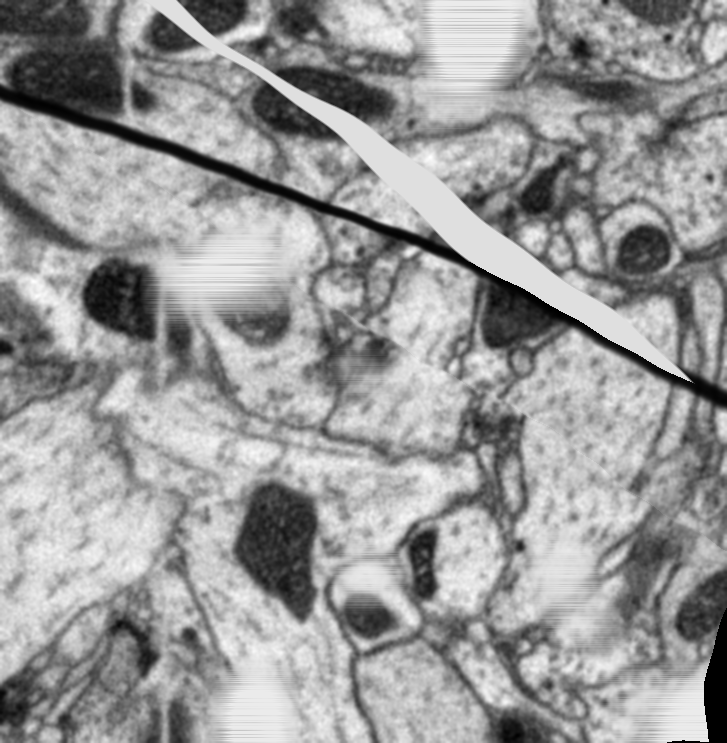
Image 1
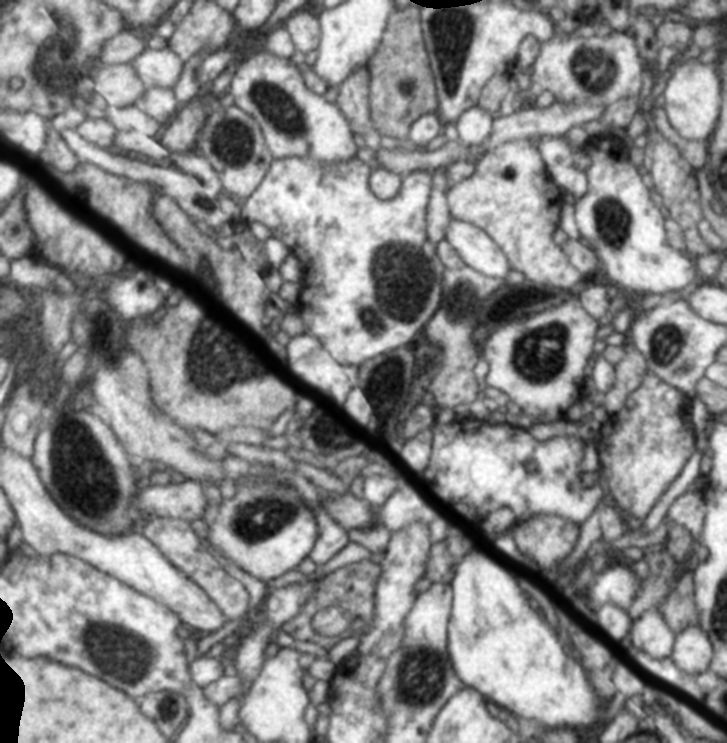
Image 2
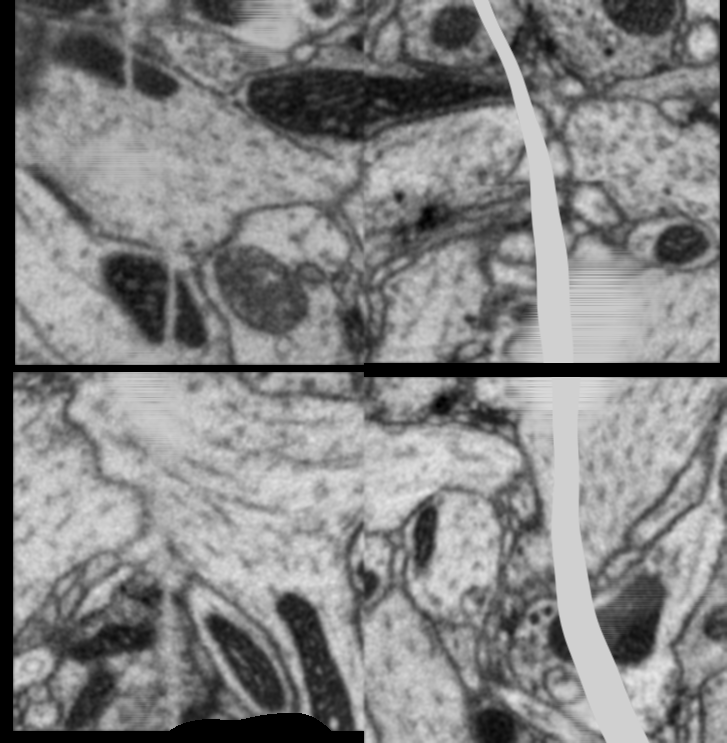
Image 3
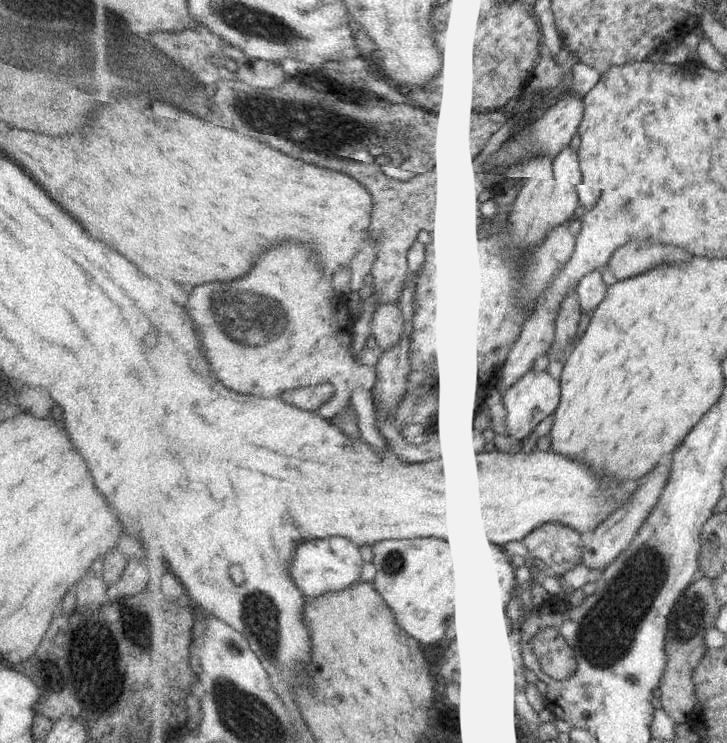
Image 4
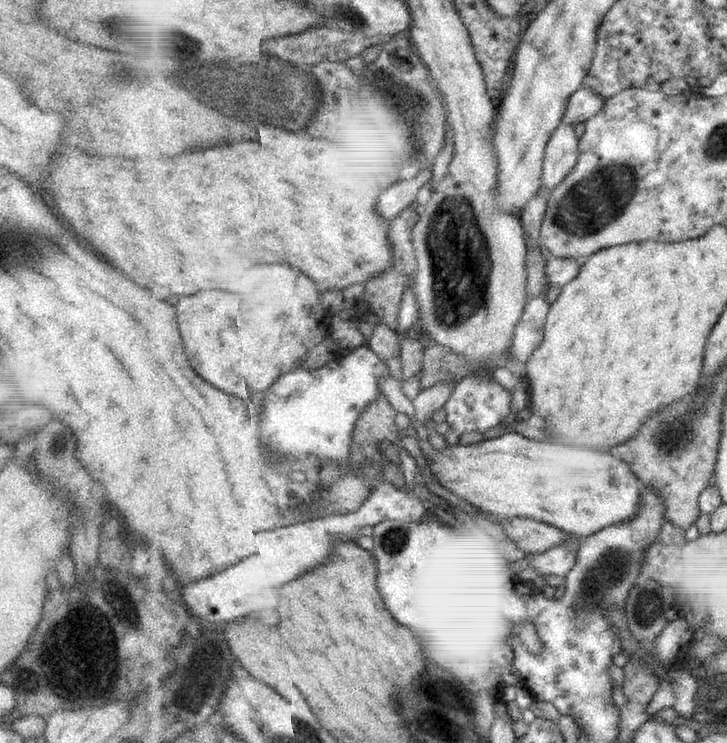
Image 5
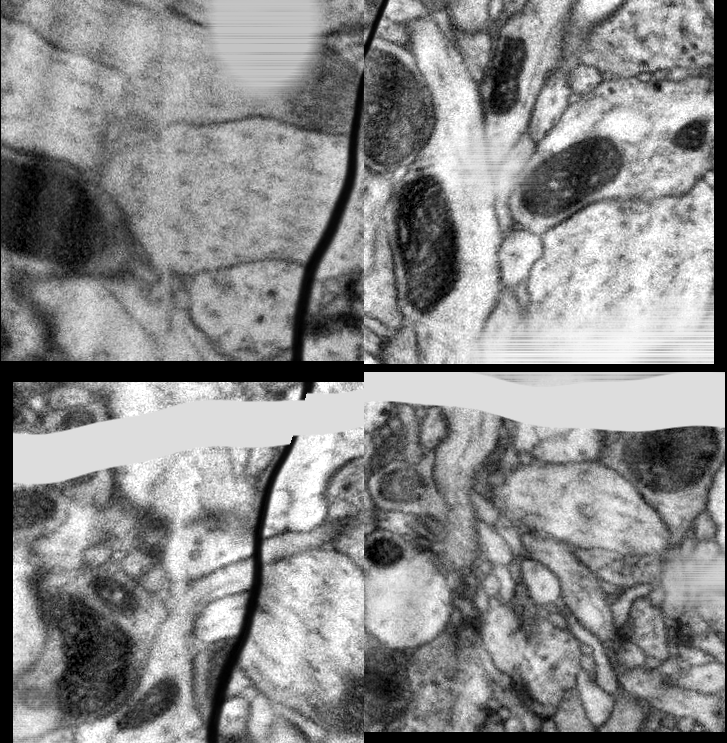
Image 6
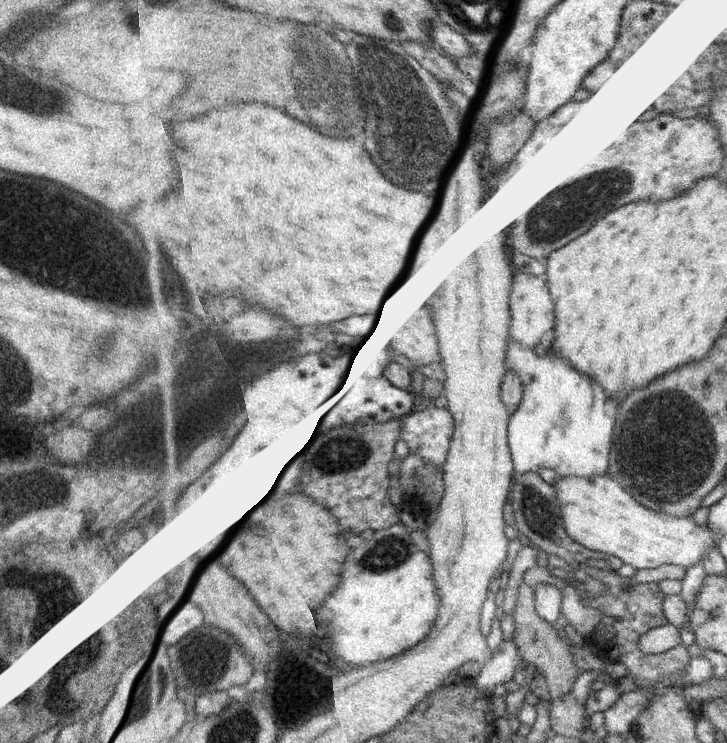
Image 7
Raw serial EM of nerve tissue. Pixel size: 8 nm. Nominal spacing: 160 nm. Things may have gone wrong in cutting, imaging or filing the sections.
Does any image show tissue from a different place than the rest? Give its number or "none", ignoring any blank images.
2

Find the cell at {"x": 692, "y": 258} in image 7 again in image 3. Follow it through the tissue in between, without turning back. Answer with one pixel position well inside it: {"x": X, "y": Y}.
{"x": 645, "y": 401}

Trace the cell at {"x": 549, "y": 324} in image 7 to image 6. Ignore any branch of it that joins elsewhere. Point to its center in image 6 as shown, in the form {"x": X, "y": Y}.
{"x": 521, "y": 249}

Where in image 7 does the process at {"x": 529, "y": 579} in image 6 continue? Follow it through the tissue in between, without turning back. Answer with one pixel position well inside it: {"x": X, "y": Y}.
{"x": 549, "y": 599}

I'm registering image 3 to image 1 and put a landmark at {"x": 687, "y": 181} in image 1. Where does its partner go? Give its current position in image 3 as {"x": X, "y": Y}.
{"x": 697, "y": 183}

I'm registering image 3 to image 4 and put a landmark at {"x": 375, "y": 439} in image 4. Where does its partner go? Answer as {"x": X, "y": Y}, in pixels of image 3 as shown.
{"x": 386, "y": 420}

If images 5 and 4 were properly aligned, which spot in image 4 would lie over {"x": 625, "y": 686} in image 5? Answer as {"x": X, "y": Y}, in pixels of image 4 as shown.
{"x": 655, "y": 710}

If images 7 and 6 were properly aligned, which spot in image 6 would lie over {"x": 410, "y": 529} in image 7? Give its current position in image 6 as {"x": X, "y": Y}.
{"x": 396, "y": 532}

